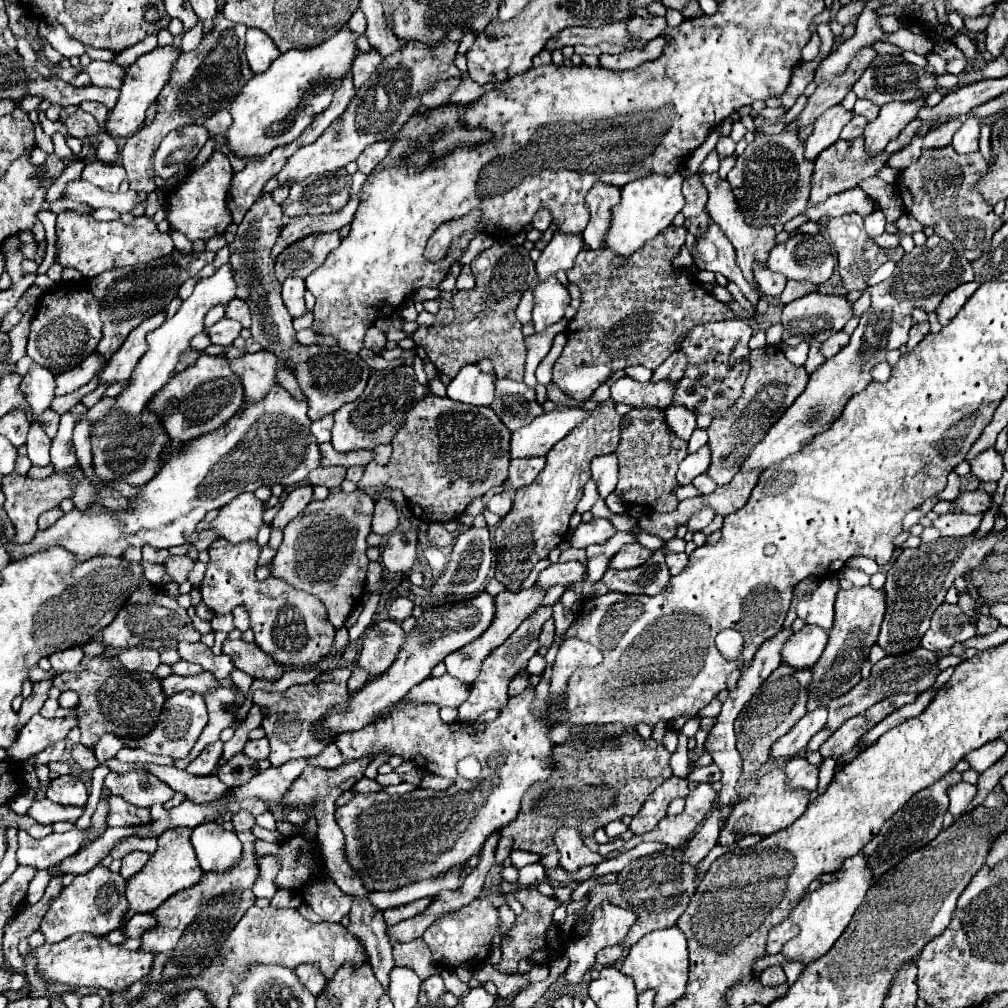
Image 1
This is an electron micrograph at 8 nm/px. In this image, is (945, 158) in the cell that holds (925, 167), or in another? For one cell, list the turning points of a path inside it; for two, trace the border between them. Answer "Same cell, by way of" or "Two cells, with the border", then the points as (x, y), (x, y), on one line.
Same cell, by way of (935, 166)

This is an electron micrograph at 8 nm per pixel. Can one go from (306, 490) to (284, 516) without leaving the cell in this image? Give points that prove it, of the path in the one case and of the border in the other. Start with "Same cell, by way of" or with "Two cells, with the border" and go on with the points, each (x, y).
Same cell, by way of (294, 500)

